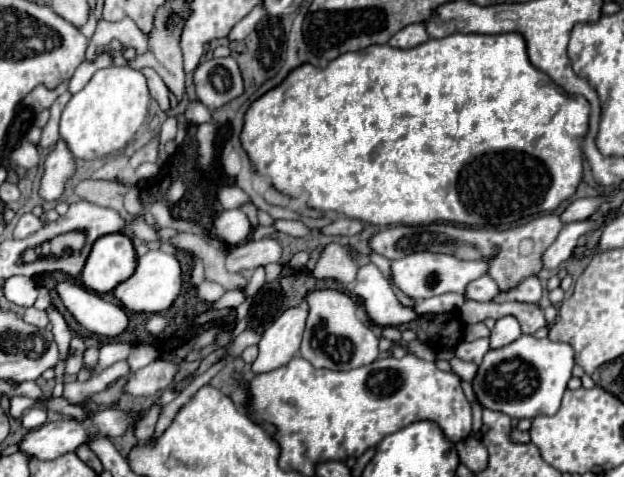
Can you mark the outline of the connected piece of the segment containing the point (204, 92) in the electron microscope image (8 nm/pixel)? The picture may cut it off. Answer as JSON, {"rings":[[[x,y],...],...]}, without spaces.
{"rings":[[[232,56],[208,58],[200,62],[200,66],[194,70],[194,86],[198,100],[208,110],[224,106],[244,90],[238,64]]]}

